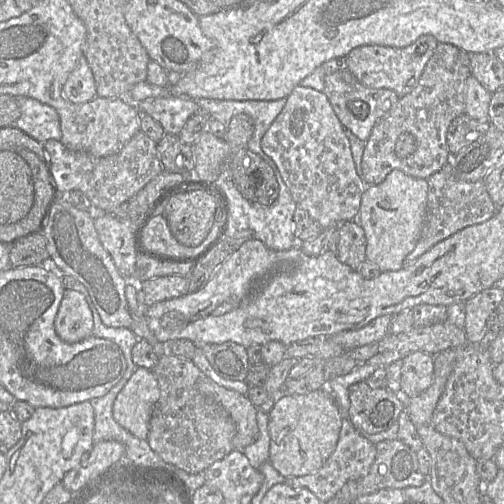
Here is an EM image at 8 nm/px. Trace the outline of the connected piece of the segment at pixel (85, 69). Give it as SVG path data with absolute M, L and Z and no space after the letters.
M84 55L68 76L62 96L73 104L84 104L97 96L93 73Z

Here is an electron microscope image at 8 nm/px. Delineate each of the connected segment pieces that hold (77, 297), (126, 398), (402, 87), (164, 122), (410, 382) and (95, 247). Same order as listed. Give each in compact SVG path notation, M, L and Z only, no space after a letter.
M65 290L54 319L54 329L66 343L80 342L93 335L93 314L84 296L75 290Z
M138 367L113 404L115 421L140 440L146 440L160 389L151 370Z
M423 35L404 48L364 45L352 49L346 58L346 70L362 85L373 89L389 89L402 96L414 88L438 42Z
M172 96L148 98L135 107L157 121L166 134L177 136L189 118L199 111L194 100Z
M417 351L402 359L401 389L408 397L418 396L432 384L434 356Z
M60 197L45 218L42 232L52 267L74 277L88 291L102 322L109 327L131 328L132 315L125 296L128 279L117 269L110 254L101 244L94 226L94 212L80 210Z

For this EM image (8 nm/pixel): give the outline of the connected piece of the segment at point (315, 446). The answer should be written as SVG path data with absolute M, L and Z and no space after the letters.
M327 388L304 395L279 394L268 413L272 466L285 478L320 469L335 450L342 427L339 406Z

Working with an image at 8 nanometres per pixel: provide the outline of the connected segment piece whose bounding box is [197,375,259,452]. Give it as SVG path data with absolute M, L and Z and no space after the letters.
M205 375L198 379L197 389L207 398L223 406L234 420L237 429L233 438L234 450L242 452L259 438L257 407L247 396L224 388Z

